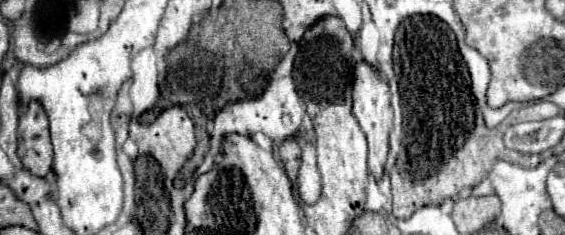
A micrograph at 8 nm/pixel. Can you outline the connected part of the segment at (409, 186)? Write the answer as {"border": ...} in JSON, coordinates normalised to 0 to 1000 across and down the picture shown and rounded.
{"border":[[[731,72],[706,115],[703,174],[713,191],[706,396],[717,489],[717,668],[703,677],[690,770],[696,911],[708,932],[722,932],[745,877],[777,872],[784,847],[805,838],[804,855],[812,855],[830,830],[874,830],[876,796],[864,757],[869,711],[880,668],[890,677],[894,643],[901,643],[890,617],[887,549],[862,549],[855,532],[855,489],[837,430],[830,302],[809,209],[805,140],[781,106],[770,72]]]}

